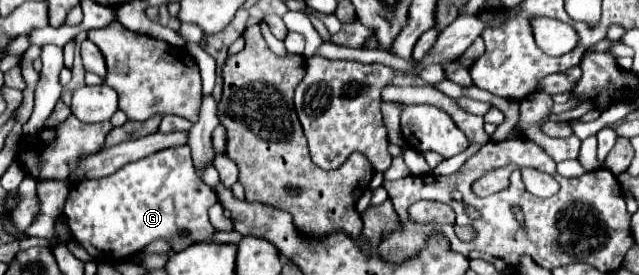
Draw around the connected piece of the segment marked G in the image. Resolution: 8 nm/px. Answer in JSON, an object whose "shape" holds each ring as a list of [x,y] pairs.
{"shape":[[[176,146],[154,152],[152,156],[138,162],[130,162],[110,176],[98,180],[82,180],[74,184],[66,200],[66,218],[74,240],[78,240],[92,256],[120,254],[122,258],[130,258],[154,240],[166,240],[168,244],[172,244],[174,252],[180,252],[194,242],[208,240],[212,234],[216,234],[216,228],[208,220],[208,208],[212,204],[214,192],[196,176],[190,148]]]}

